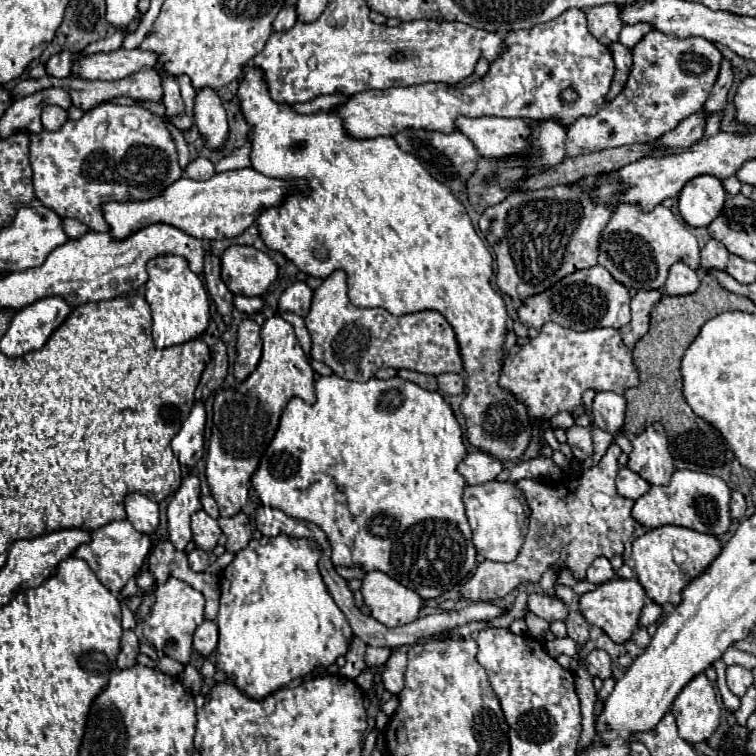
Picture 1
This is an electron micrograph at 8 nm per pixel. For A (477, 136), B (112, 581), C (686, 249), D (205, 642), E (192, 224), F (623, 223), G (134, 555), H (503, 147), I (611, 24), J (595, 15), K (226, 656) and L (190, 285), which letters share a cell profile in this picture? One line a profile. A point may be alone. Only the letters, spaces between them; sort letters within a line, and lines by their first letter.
A H
B G
C F
D
E
I J
K
L

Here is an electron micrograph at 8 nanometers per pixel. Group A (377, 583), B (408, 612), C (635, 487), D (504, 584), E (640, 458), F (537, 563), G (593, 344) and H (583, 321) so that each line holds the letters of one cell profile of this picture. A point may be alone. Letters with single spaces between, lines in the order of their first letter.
A B
C
D F
E
G
H

